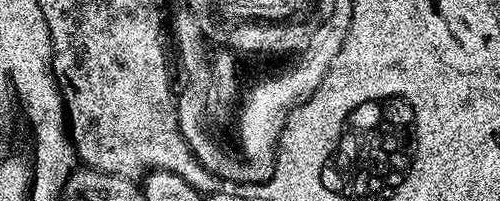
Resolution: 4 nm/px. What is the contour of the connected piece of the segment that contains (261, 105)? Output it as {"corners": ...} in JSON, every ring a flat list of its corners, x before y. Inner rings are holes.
{"corners":[[340,16,333,19,329,25,321,29,319,42,312,44,308,51,300,55,297,60,299,63,294,69,258,84,249,93,248,101,240,115,240,125,237,126,236,131,242,134,244,144,247,145,251,166,236,170,225,169,222,173,229,182,259,185,262,182,268,182,273,177,273,169,276,166,275,148,279,144,281,131,285,127,285,118,317,89,330,63,341,50,349,27,350,19,342,19]]}

